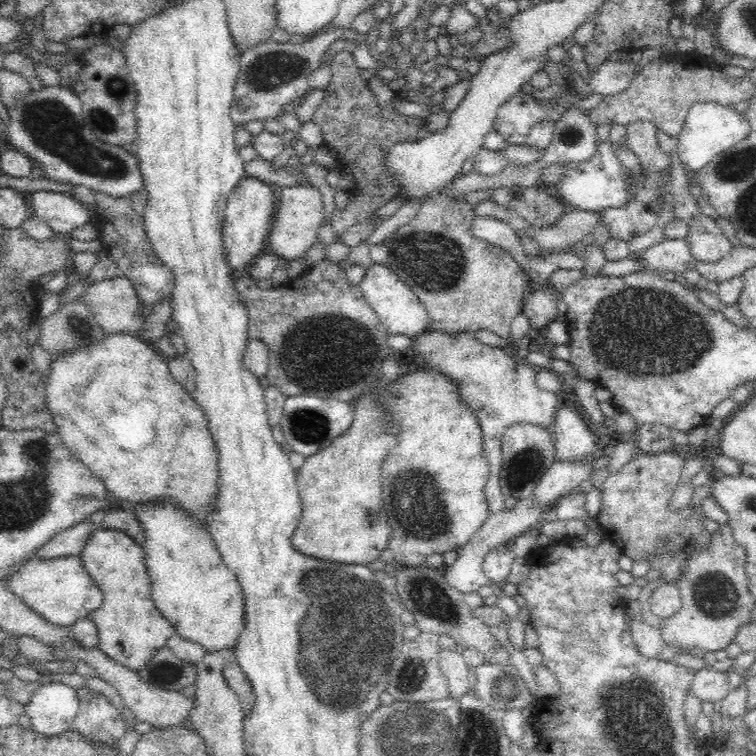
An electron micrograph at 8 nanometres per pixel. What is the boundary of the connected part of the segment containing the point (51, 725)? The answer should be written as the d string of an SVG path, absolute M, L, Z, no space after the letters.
M51 682L39 685L32 700L26 705L26 713L32 723L31 730L46 737L56 737L71 731L72 724L79 712L78 692L71 685Z

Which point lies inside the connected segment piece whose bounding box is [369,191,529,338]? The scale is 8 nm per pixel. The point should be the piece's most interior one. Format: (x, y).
(464, 284)

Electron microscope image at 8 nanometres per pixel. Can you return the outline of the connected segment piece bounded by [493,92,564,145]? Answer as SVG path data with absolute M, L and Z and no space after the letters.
M520 92L497 110L494 128L509 145L522 145L533 126L542 120L558 120L564 106L540 107L529 93Z

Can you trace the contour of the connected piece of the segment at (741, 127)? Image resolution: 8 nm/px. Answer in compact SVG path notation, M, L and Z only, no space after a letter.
M696 103L690 108L682 128L676 138L678 143L673 154L678 155L680 164L696 174L702 170L715 156L730 150L732 146L744 140L749 133L750 125L744 114L734 112L733 105L720 105L720 103Z

